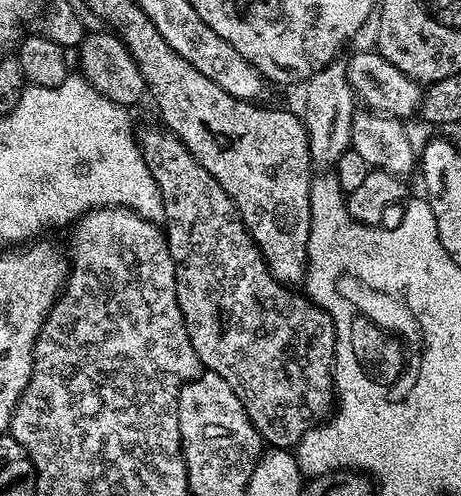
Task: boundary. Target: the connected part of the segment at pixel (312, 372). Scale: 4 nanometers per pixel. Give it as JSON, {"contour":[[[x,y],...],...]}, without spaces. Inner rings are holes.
{"contour":[[[164,129],[140,131],[139,145],[141,155],[147,166],[147,172],[151,174],[157,185],[159,196],[163,200],[163,212],[165,221],[163,223],[163,233],[165,242],[169,246],[169,255],[173,261],[173,271],[177,281],[177,304],[181,309],[182,320],[185,322],[185,331],[189,337],[191,348],[197,354],[202,367],[208,373],[223,376],[227,384],[239,396],[251,424],[261,434],[262,443],[273,448],[293,448],[301,441],[307,431],[312,430],[330,413],[335,402],[335,391],[333,389],[333,349],[337,339],[333,336],[333,321],[324,310],[320,310],[304,293],[292,294],[292,289],[286,288],[282,283],[275,281],[259,248],[253,243],[253,238],[242,224],[237,209],[233,206],[233,201],[227,196],[225,189],[217,183],[215,179],[196,162],[187,147],[171,133]]]}

